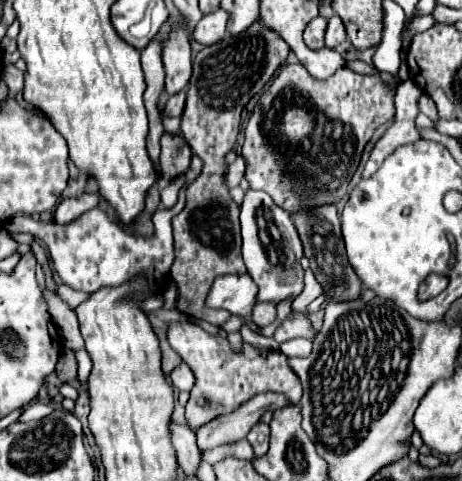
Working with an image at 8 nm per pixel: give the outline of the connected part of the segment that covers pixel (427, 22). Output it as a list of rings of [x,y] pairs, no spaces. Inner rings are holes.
[[[422,16],[422,18],[416,18],[412,24],[410,24],[410,30],[412,30],[412,36],[418,34],[418,32],[426,32],[430,30],[432,26],[436,26],[436,20],[432,16]]]

